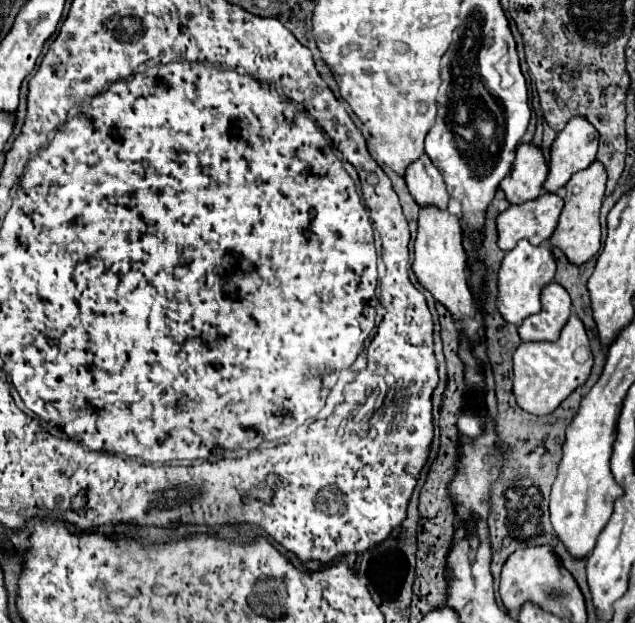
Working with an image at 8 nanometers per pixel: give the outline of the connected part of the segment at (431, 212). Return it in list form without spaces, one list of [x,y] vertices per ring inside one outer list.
[[[438,206],[420,208],[418,216],[418,236],[414,242],[414,274],[422,282],[422,286],[432,292],[432,296],[442,302],[454,316],[456,324],[464,334],[472,340],[480,340],[482,322],[476,314],[476,302],[472,302],[472,294],[468,288],[468,254],[462,246],[462,226],[460,218],[450,214],[448,210],[440,210]]]

